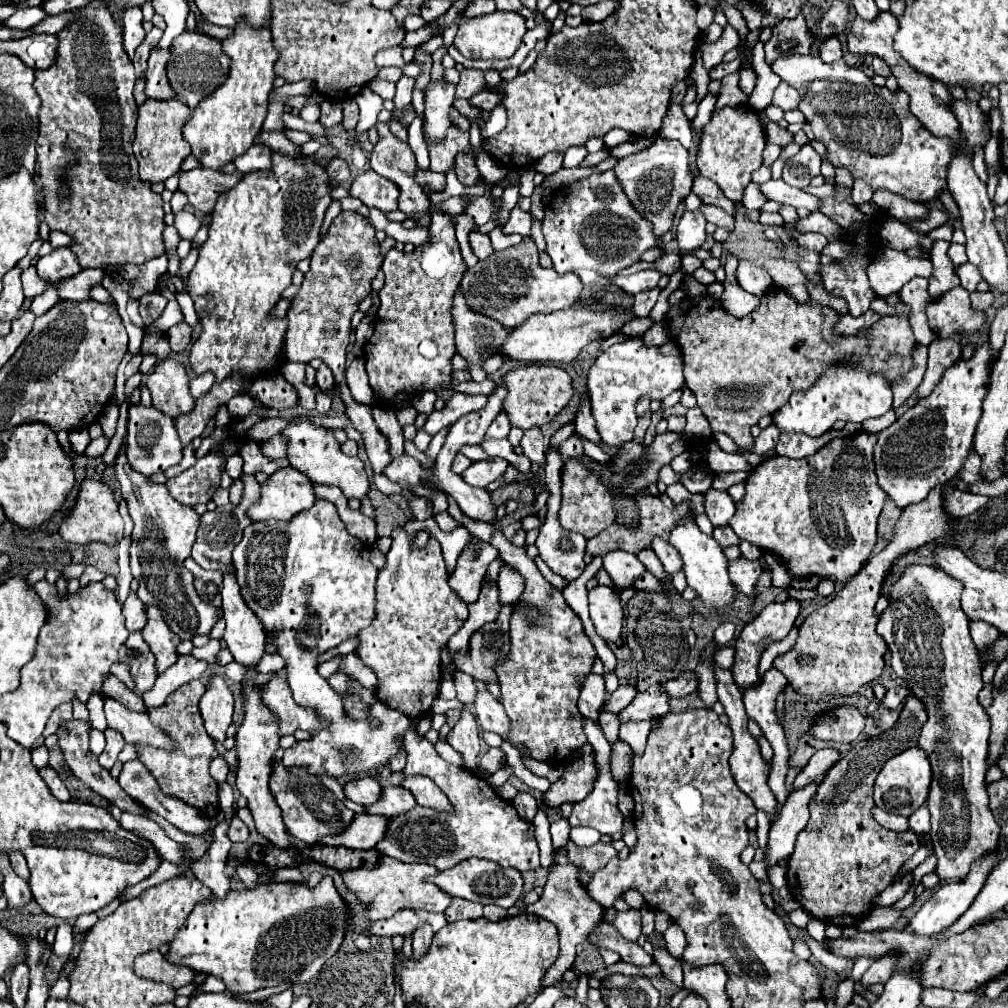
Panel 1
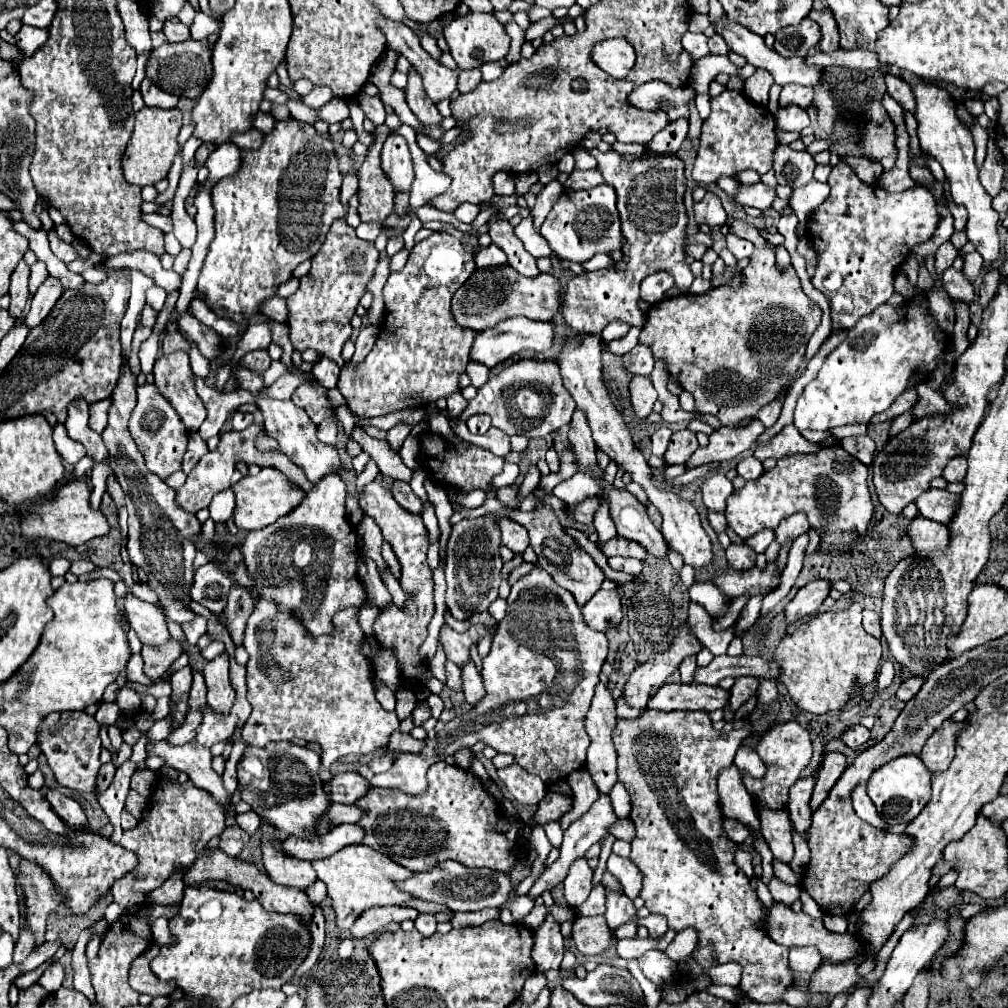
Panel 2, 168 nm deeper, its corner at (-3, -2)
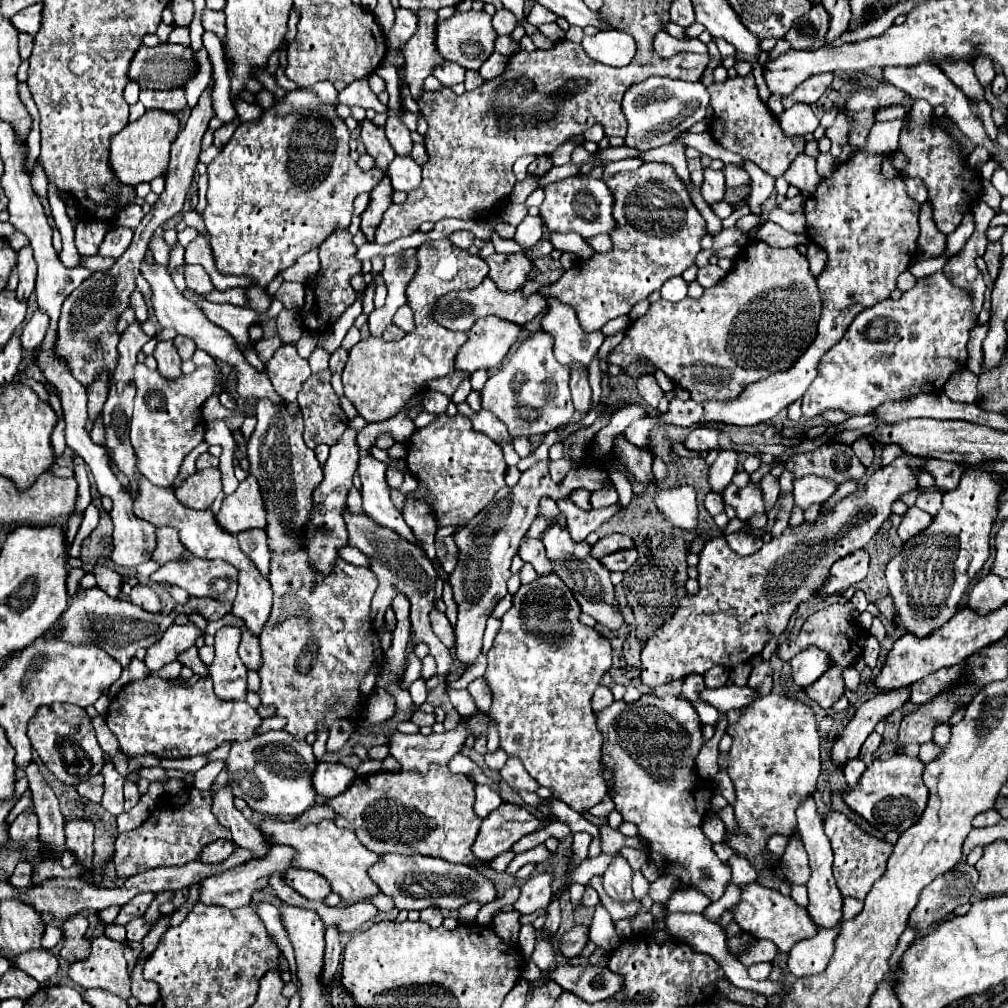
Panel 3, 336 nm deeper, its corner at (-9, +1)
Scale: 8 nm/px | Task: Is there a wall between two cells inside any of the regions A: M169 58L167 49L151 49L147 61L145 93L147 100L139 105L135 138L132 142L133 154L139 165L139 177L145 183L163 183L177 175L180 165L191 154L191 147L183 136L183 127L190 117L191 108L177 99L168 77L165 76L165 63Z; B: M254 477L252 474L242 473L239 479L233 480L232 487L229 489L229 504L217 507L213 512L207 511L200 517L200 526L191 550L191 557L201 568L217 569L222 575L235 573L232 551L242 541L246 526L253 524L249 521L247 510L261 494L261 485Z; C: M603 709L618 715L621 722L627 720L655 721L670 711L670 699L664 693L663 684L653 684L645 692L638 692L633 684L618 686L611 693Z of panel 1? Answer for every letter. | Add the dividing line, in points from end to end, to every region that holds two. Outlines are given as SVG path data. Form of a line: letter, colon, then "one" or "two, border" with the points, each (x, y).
A: two, border (176, 97), (174, 96), (169, 99), (147, 99)
B: two, border (238, 479), (242, 482), (240, 503), (229, 503)
C: two, border (639, 693), (628, 705), (618, 715)

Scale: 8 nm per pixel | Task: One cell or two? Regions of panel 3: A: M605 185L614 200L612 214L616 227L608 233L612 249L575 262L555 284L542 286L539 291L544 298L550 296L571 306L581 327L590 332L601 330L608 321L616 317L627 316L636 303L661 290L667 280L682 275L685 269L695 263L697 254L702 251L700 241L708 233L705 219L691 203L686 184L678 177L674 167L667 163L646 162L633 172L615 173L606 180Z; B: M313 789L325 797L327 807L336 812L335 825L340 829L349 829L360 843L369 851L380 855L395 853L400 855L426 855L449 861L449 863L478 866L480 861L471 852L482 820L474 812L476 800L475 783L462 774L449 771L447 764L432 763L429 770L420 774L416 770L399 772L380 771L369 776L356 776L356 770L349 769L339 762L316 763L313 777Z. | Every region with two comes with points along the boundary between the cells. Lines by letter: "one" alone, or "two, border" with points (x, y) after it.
A: one
B: two, border (356, 776), (343, 793), (326, 799)

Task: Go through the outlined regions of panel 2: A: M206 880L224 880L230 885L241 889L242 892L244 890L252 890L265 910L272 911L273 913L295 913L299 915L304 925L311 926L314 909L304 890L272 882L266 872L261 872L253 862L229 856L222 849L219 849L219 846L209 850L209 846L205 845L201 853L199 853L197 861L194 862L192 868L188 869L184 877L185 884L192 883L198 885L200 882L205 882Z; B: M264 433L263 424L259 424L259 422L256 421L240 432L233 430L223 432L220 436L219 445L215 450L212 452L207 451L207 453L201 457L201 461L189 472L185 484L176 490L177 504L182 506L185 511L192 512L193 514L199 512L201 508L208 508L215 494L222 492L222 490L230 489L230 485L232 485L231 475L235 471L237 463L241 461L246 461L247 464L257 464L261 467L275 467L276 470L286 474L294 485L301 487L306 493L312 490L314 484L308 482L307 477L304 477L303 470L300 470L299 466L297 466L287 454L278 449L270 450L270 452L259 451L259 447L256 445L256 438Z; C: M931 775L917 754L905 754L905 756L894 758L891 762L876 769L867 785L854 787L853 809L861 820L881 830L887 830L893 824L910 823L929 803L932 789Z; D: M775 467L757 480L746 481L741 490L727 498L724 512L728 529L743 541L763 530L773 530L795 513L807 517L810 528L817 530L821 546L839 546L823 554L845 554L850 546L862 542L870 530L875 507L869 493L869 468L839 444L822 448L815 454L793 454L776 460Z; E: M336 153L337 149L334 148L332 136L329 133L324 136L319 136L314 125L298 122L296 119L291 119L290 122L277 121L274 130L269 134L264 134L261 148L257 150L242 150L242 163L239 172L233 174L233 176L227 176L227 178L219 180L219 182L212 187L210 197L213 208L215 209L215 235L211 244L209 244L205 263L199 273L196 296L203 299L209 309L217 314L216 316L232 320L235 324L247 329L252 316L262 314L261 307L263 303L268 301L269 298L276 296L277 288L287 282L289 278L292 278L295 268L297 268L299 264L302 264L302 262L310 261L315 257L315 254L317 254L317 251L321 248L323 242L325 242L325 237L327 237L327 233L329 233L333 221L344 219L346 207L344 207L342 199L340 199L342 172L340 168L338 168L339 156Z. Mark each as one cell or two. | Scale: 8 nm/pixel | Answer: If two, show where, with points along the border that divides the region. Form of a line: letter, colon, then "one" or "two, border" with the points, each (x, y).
A: one
B: one
C: two, border (866, 785), (865, 791), (879, 816), (890, 824)
D: one
E: one

